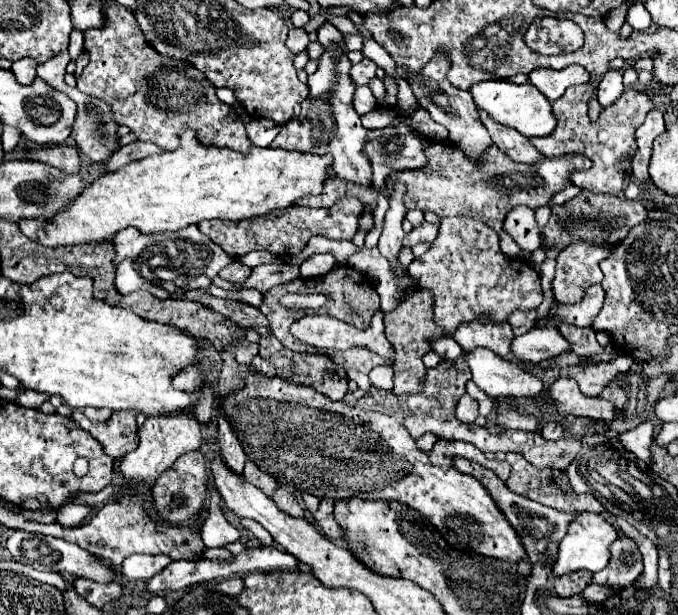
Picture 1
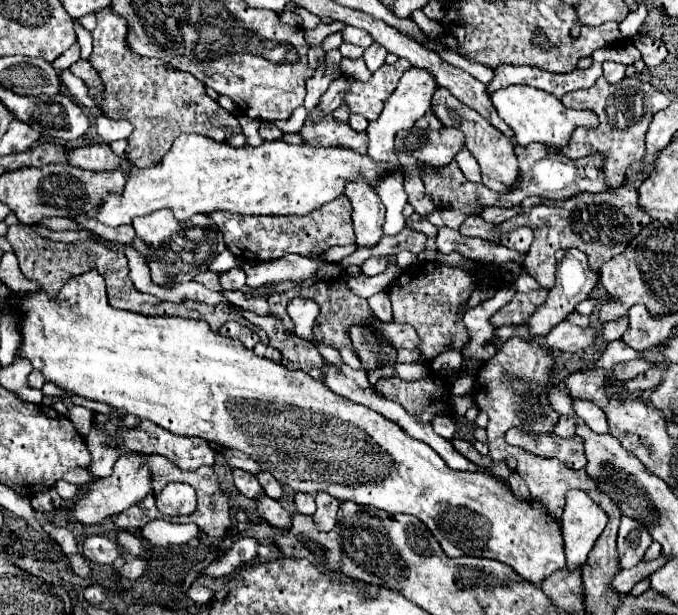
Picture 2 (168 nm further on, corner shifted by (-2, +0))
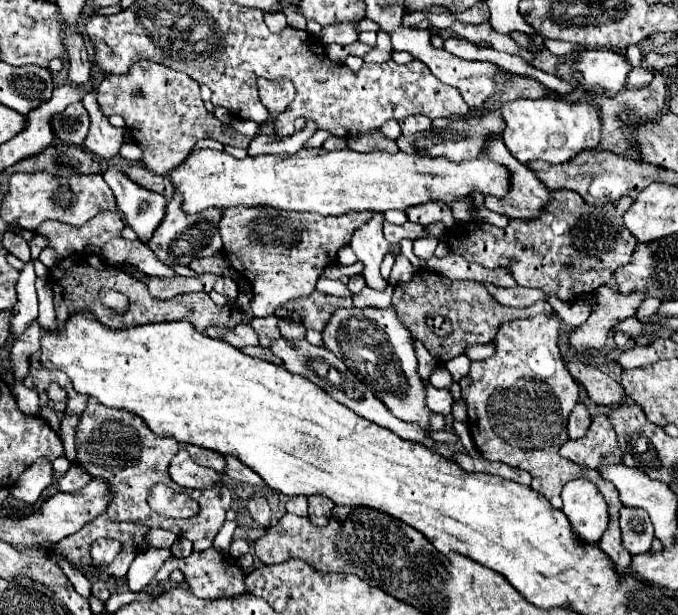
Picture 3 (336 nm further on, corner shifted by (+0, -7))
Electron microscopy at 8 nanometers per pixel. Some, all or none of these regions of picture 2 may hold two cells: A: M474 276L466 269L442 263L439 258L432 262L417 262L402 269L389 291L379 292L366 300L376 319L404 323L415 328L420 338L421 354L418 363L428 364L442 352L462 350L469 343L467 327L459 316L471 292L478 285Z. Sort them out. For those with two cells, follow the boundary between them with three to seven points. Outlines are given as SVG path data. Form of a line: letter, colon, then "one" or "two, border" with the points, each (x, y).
A: two, border (388, 291), (387, 294), (391, 304), (391, 321)

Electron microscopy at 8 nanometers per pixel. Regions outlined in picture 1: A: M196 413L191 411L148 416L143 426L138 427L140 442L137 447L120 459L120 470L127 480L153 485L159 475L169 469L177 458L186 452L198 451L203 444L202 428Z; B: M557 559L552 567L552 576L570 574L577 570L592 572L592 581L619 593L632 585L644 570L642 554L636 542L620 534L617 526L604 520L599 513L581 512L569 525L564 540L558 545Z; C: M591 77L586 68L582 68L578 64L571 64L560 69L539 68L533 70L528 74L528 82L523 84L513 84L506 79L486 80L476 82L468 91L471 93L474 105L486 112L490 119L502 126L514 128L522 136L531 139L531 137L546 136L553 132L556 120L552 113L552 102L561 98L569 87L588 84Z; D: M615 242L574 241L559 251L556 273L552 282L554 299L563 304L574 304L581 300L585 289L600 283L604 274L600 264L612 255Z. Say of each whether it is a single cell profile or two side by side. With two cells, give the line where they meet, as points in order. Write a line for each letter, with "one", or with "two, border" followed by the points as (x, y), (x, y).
A: one
B: two, border (619, 533), (611, 545), (611, 558), (608, 563), (600, 570), (592, 573)
C: two, border (528, 82), (532, 83), (551, 103)
D: one

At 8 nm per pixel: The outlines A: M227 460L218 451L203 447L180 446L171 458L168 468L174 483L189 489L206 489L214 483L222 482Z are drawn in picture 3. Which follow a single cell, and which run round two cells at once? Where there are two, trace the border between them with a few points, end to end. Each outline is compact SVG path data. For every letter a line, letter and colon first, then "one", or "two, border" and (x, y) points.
A: two, border (185, 447), (188, 454), (198, 464), (209, 466), (222, 473)

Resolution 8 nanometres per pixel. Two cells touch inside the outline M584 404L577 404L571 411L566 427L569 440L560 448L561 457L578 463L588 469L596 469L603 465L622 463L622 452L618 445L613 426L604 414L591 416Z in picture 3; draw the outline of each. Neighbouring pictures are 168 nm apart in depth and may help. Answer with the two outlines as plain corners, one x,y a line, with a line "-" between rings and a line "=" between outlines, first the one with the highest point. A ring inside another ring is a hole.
577,404
571,411
566,427
569,440
581,439
589,430
592,414
584,404
=
595,414
581,439
568,440
560,448
561,457
588,469
622,463
622,452
613,426
604,414

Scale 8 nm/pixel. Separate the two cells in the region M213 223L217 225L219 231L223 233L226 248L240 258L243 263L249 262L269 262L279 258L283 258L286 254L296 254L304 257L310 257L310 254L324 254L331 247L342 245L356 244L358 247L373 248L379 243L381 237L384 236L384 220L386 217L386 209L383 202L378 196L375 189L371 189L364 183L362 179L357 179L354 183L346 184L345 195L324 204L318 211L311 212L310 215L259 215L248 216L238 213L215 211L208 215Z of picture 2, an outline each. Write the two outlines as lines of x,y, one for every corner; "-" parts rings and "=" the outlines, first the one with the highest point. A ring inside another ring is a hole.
357,179
354,183
346,184
345,195
346,199
351,202
352,224
356,236
356,245
358,247
373,248
373,246
379,243
381,237
384,236
383,225
386,217
386,209
383,202
381,202
375,189
368,187
362,179
=
346,195
305,216
248,216
226,211
210,212
208,216
223,233
226,248
243,263
269,262
286,254
310,257
310,254
318,253
320,256
331,247
356,244
351,202

